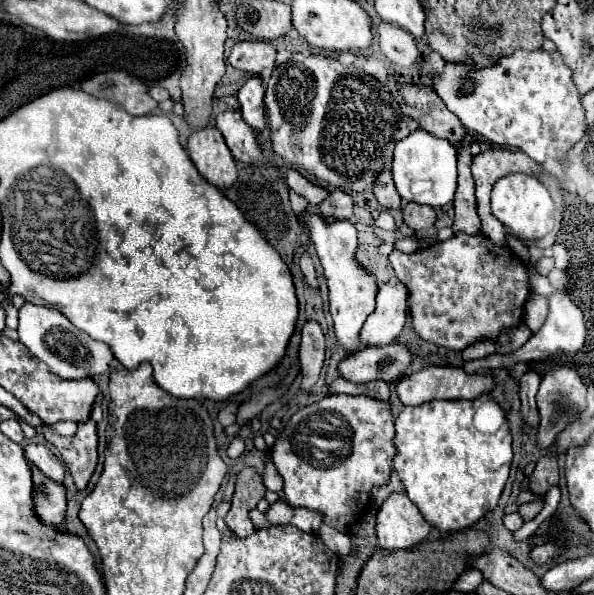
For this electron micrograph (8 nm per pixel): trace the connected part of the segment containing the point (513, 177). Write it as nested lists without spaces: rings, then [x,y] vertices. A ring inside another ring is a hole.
[[[508,173],[494,183],[492,189],[492,213],[522,241],[536,241],[546,237],[554,227],[554,201],[548,189],[532,175]]]

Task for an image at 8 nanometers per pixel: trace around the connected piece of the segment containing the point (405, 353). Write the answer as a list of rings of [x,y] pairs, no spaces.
[[[404,343],[364,347],[340,363],[340,375],[348,381],[368,383],[376,379],[400,379],[412,365],[414,355]]]

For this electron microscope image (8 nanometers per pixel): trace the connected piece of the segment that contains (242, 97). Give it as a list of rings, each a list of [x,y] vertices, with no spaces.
[[[252,75],[238,91],[238,101],[240,101],[240,111],[244,121],[254,127],[256,131],[262,131],[266,125],[264,117],[264,83],[256,75]]]

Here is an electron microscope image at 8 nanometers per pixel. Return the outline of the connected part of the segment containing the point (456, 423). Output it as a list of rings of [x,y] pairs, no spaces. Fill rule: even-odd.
[[[486,395],[476,401],[428,401],[422,407],[404,407],[396,417],[396,447],[394,471],[406,487],[406,495],[418,505],[424,519],[442,533],[462,531],[494,509],[512,463],[512,437],[506,413]]]

